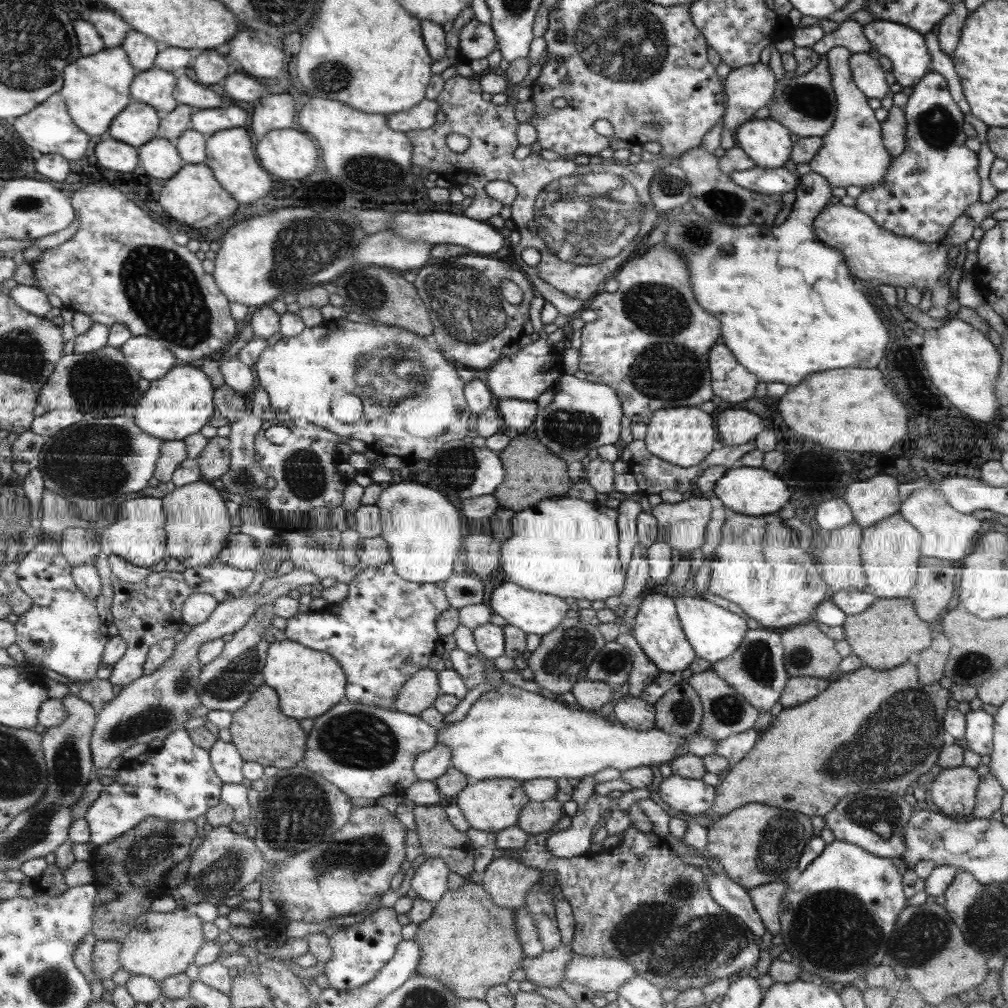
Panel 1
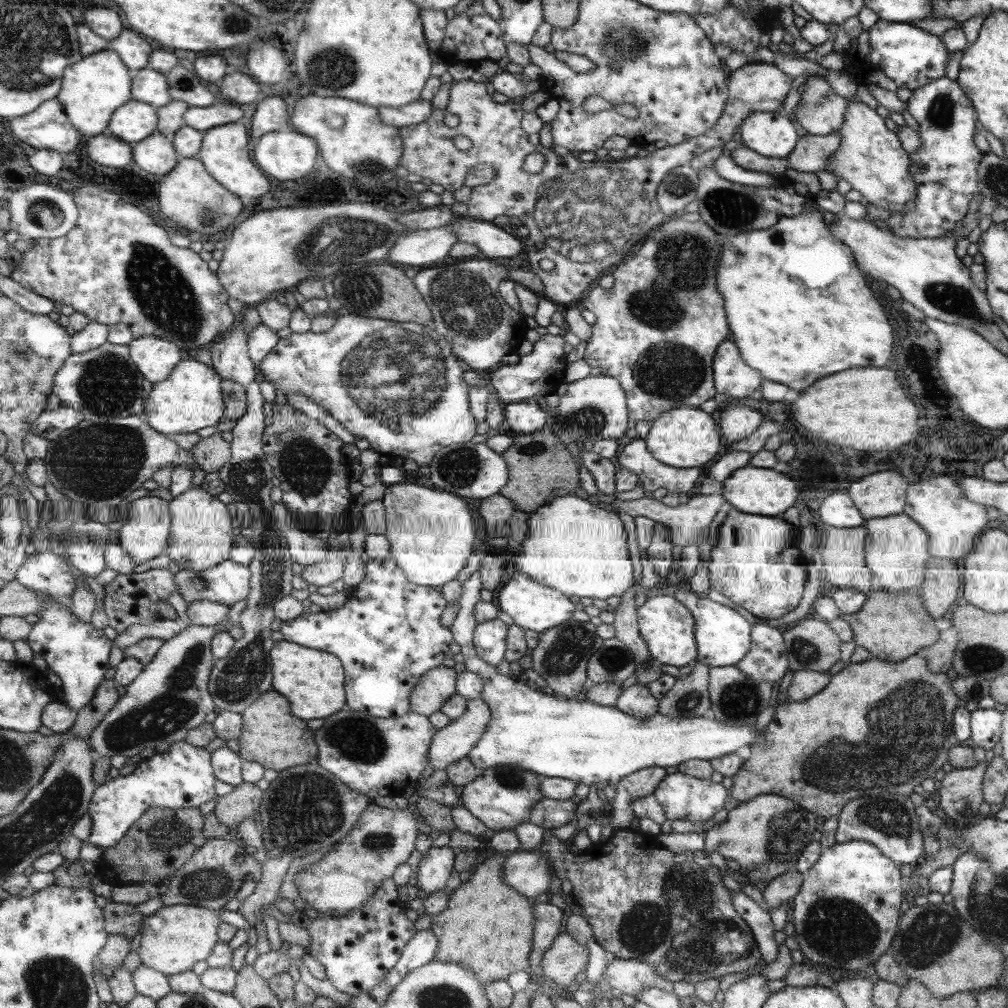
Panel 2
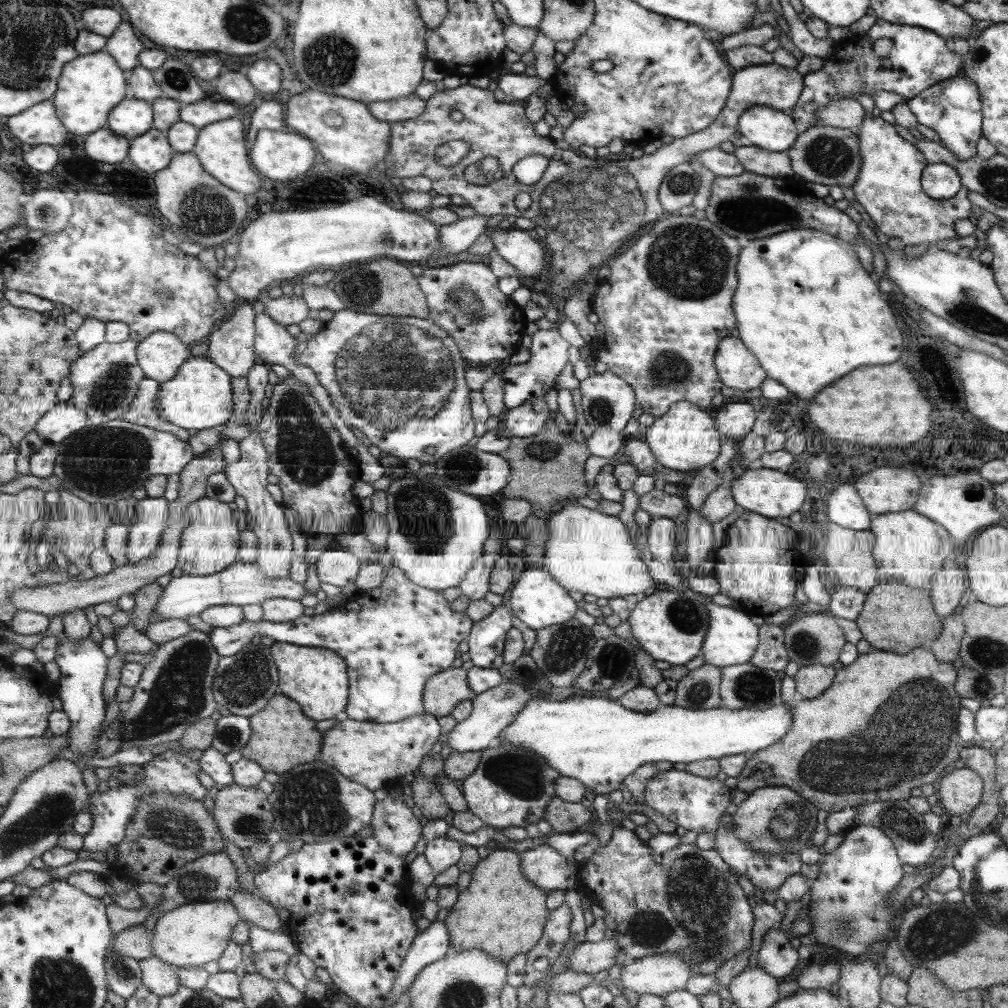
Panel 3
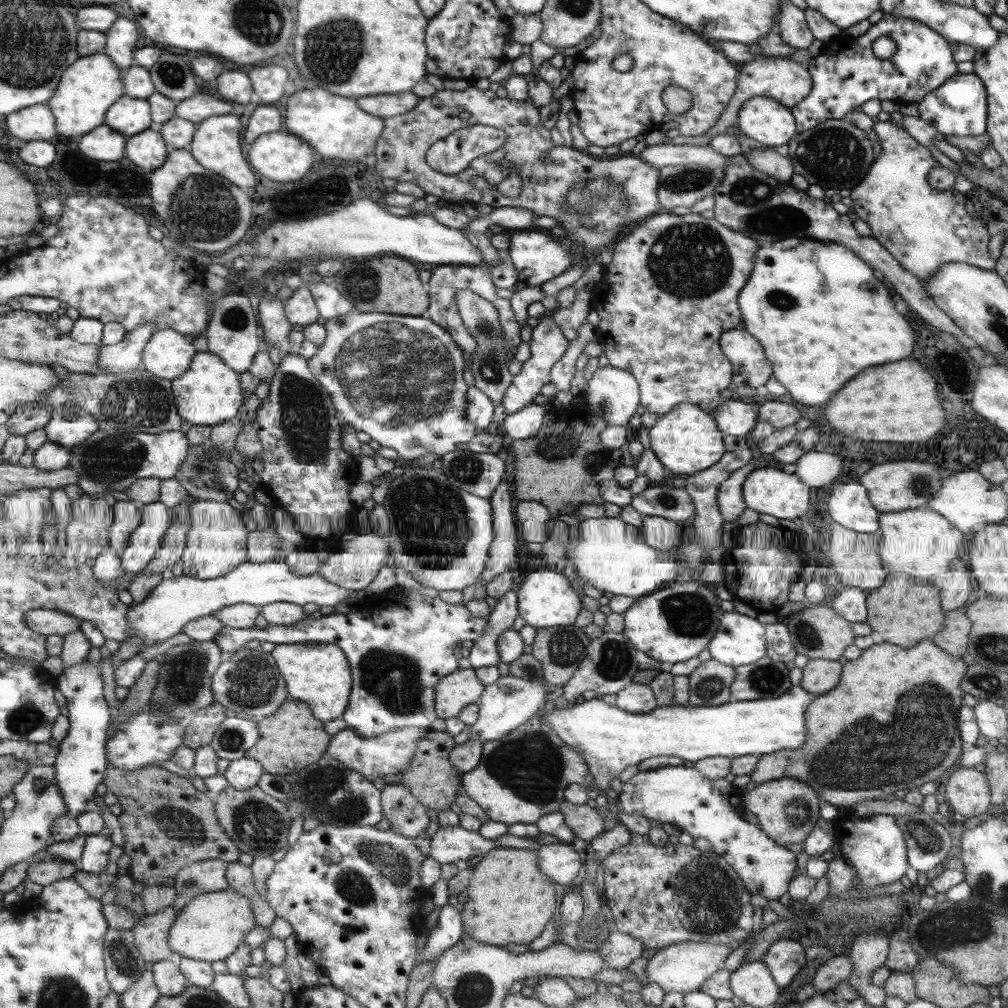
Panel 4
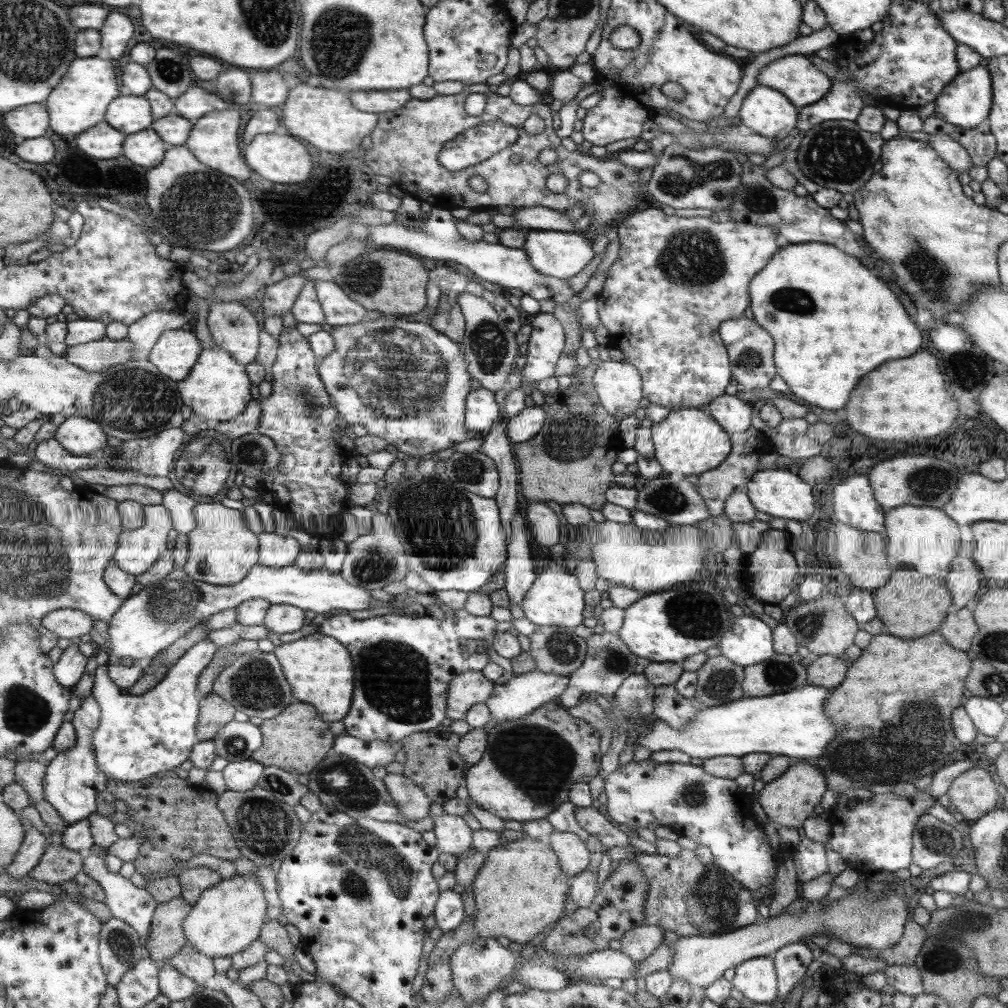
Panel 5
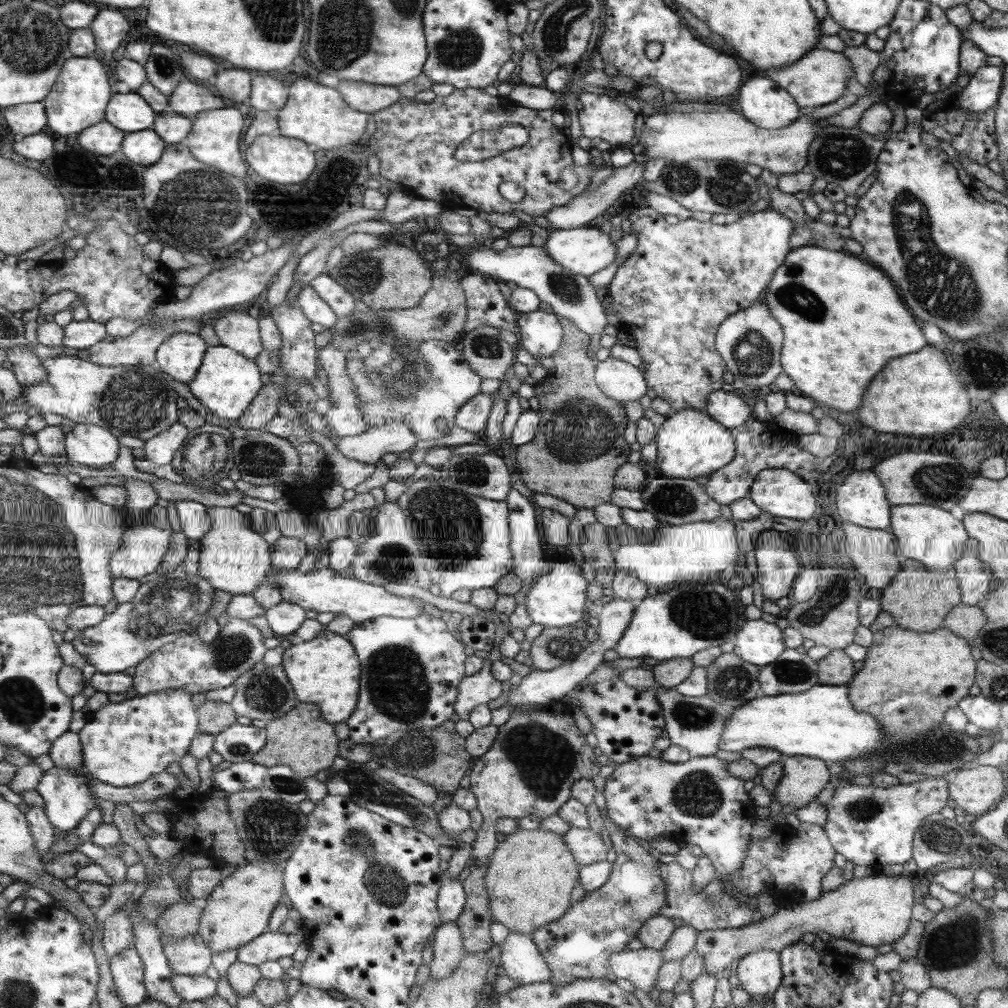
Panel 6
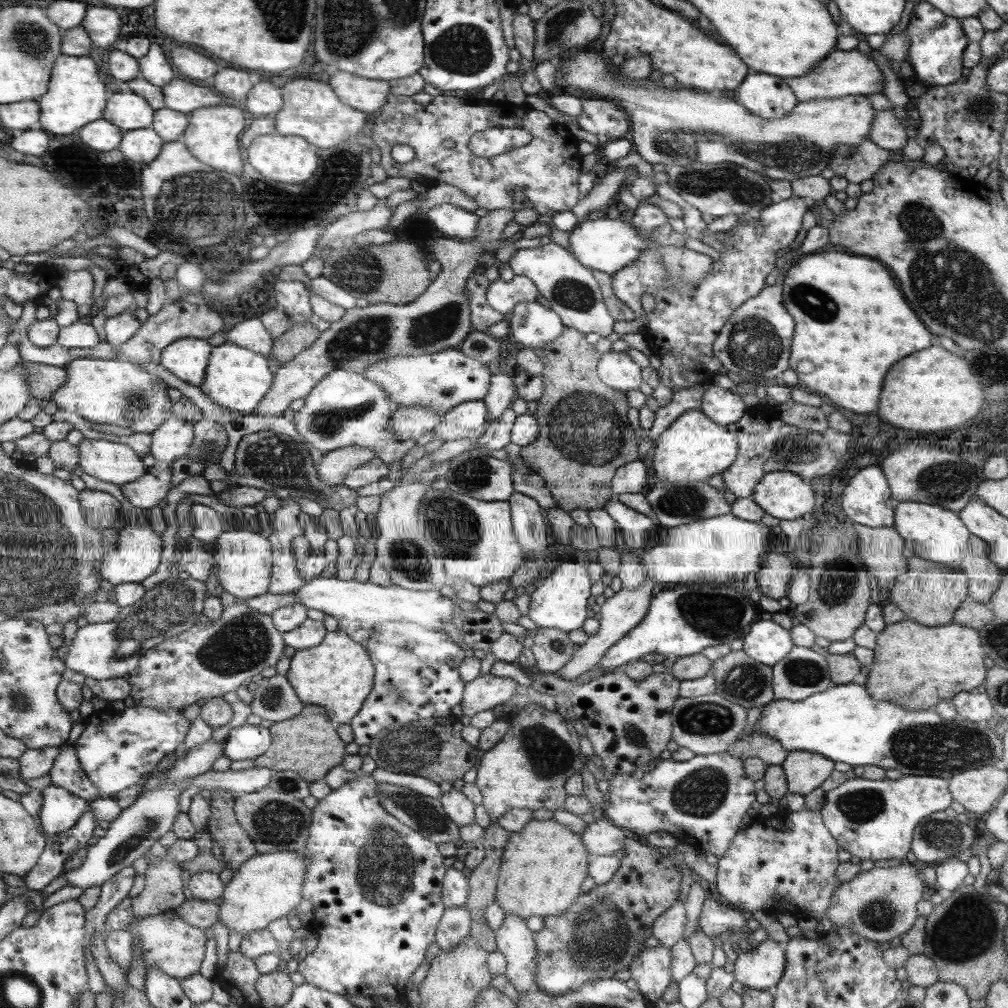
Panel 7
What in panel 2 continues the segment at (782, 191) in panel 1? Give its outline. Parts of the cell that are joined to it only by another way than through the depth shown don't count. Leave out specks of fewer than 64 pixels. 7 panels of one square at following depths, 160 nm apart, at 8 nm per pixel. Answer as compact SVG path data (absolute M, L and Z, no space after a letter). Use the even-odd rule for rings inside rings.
M720 155L713 163L713 168L719 173L720 177L730 181L733 184L742 184L743 186L757 186L765 188L779 181L779 176L773 176L769 173L751 171L741 168L730 156Z

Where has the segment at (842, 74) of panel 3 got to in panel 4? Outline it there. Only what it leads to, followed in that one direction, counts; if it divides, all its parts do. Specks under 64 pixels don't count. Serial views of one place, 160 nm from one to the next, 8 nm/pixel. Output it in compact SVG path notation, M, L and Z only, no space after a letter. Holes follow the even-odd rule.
M882 13L881 19L857 38L843 33L837 35L808 63L813 82L810 94L789 108L794 115L797 133L817 127L827 119L843 119L852 108L871 98L917 104L927 93L942 87L947 78L953 78L955 60L951 58L952 48L952 44L945 42L934 29L887 13ZM878 36L888 36L895 43L896 51L887 60L879 60L871 52L871 43Z

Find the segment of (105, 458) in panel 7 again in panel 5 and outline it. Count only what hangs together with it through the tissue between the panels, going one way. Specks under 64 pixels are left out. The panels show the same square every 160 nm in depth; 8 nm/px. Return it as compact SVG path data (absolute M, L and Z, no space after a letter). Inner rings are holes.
M70 416L59 425L55 439L73 456L91 456L109 447L101 425L84 416Z

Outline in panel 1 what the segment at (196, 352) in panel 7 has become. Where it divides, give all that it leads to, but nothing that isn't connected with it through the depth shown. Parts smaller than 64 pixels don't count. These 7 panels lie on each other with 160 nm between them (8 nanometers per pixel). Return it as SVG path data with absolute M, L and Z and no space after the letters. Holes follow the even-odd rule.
M133 335L120 351L127 357L133 368L141 373L143 381L161 380L178 364L177 357L167 345L150 336Z

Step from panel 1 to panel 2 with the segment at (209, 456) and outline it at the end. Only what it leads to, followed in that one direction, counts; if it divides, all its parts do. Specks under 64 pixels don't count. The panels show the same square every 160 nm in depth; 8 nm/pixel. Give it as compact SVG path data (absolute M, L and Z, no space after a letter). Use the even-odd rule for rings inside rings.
M221 433L202 439L193 449L195 461L206 474L219 473L232 461L232 443L221 438Z

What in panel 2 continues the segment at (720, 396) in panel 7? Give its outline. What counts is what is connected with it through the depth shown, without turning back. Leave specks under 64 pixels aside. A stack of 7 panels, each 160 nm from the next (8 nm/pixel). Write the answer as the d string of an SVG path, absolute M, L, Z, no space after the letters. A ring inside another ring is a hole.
M730 405L719 413L719 431L725 446L746 439L761 424L761 414L745 406Z

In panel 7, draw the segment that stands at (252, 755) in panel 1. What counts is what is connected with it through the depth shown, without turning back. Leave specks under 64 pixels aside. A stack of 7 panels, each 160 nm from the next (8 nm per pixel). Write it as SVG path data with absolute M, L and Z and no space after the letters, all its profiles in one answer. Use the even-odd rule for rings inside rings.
M305 705L297 716L271 724L268 727L271 744L261 756L252 759L252 763L270 771L292 770L308 783L323 779L330 768L339 765L345 754L345 743L337 738L327 717L323 708Z

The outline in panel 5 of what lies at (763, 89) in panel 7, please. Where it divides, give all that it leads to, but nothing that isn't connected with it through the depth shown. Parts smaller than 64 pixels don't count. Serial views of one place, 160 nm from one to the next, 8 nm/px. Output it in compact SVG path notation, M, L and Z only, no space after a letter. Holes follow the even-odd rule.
M756 85L743 99L736 123L769 140L783 140L797 126L798 107L774 89Z

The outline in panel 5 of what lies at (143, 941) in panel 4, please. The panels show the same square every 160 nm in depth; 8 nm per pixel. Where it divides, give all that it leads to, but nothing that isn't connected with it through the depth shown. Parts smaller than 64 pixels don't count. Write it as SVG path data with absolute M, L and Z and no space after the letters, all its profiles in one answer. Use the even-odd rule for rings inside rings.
M182 896L170 902L158 904L147 947L149 947L149 956L159 966L167 964L189 944L185 938L183 926L191 910L193 905L187 904Z

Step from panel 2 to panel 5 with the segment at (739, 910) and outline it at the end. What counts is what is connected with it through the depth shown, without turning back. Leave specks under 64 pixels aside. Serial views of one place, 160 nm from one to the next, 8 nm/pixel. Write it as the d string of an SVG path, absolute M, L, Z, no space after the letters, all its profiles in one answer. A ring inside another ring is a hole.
M795 942L783 946L771 959L777 974L778 995L785 998L787 992L797 984L797 980L801 981L803 972L811 962L811 952L803 943Z

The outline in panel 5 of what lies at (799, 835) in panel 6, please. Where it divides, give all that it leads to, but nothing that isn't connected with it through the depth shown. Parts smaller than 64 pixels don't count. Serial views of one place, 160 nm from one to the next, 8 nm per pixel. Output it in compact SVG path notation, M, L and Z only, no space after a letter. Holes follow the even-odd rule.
M801 836L800 843L797 845L797 852L792 857L798 883L807 882L827 873L825 863L826 849L825 844L809 840L806 836Z

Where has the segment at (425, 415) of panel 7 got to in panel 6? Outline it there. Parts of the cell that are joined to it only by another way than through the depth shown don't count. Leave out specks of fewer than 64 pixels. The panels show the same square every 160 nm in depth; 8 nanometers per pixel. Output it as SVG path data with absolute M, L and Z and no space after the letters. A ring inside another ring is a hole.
M387 423L381 426L370 426L366 432L333 440L341 456L375 465L384 454L401 453L413 448L417 437L407 425Z

